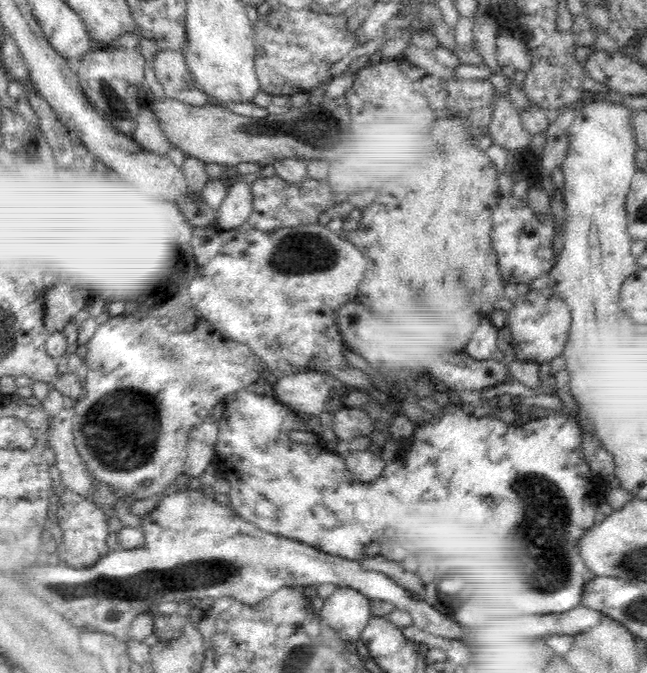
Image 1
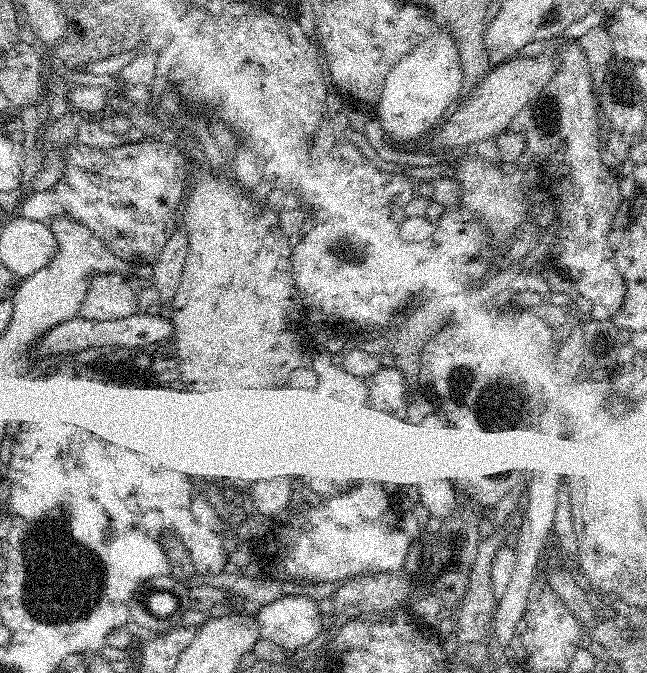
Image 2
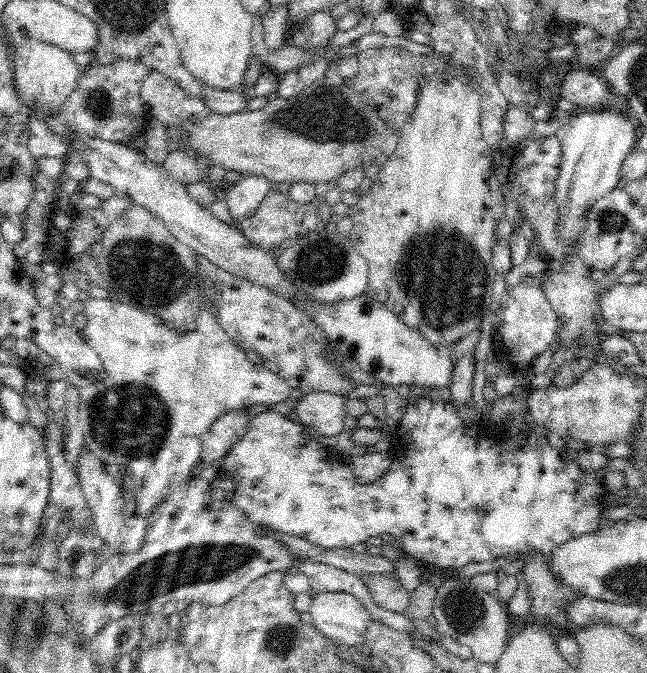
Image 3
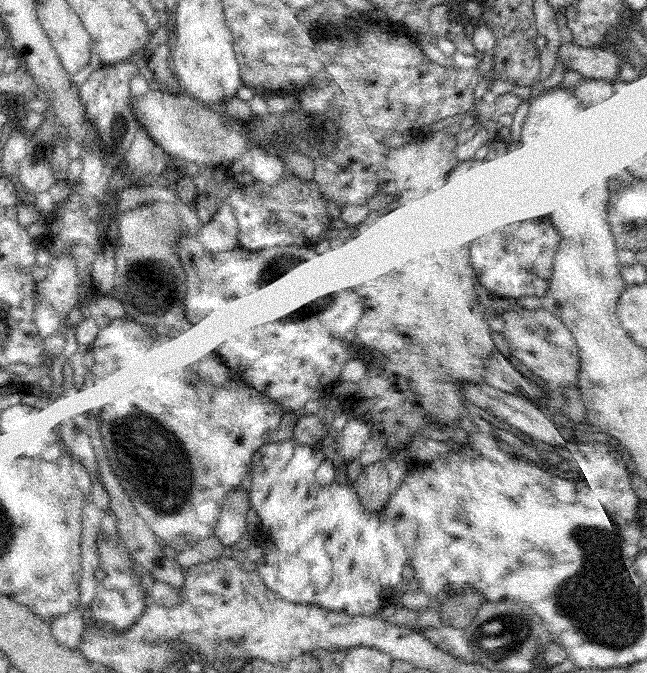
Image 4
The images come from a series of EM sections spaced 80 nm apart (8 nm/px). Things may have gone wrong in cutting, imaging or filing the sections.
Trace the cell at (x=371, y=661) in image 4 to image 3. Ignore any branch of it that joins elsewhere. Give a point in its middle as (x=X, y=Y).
(x=341, y=618)

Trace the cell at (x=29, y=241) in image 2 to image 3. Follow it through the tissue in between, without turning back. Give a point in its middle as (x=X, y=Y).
(x=638, y=308)

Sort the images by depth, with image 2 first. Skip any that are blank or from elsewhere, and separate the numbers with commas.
2, 4, 1, 3

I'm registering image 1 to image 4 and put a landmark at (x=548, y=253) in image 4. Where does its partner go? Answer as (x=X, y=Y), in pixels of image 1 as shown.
(x=563, y=237)

